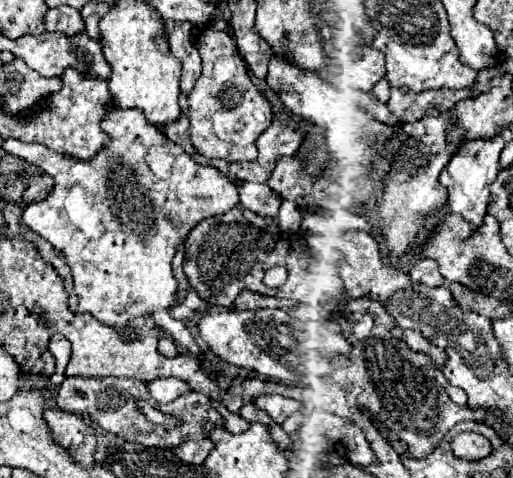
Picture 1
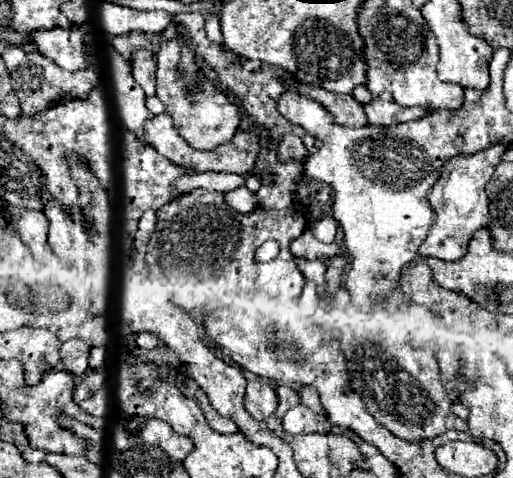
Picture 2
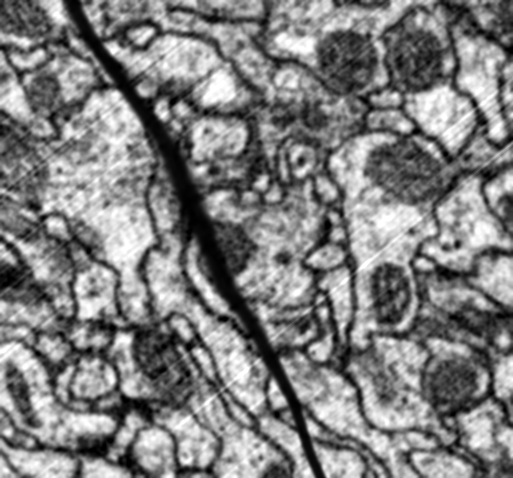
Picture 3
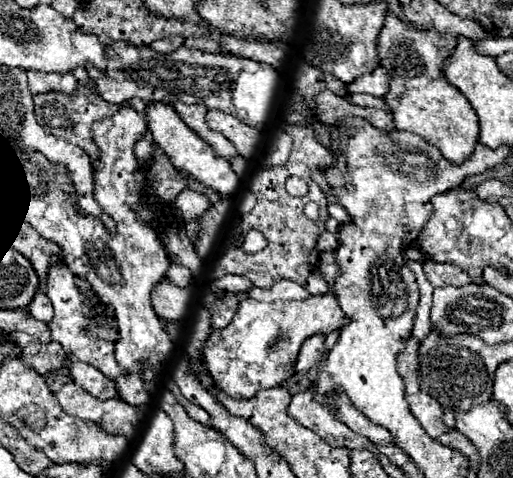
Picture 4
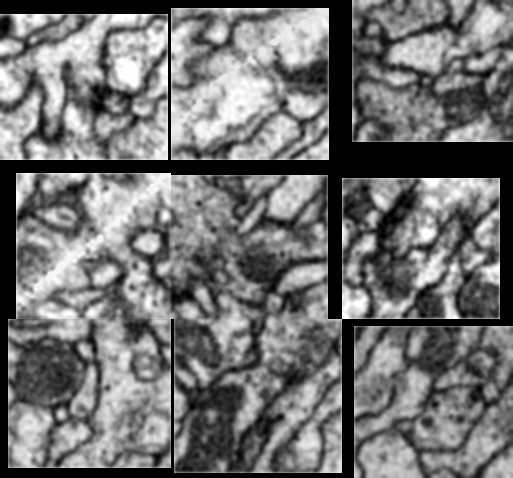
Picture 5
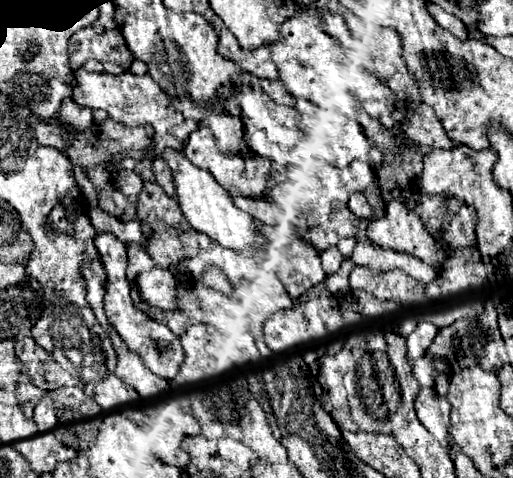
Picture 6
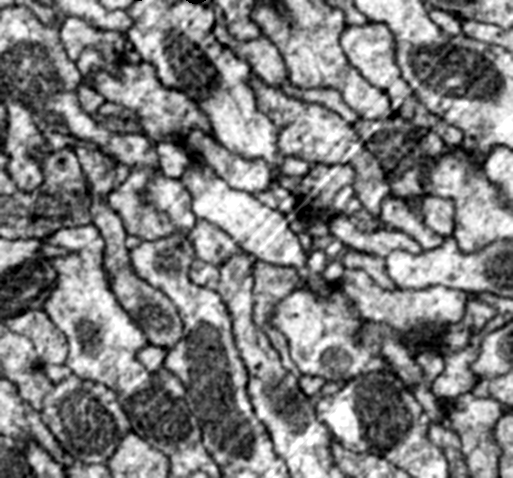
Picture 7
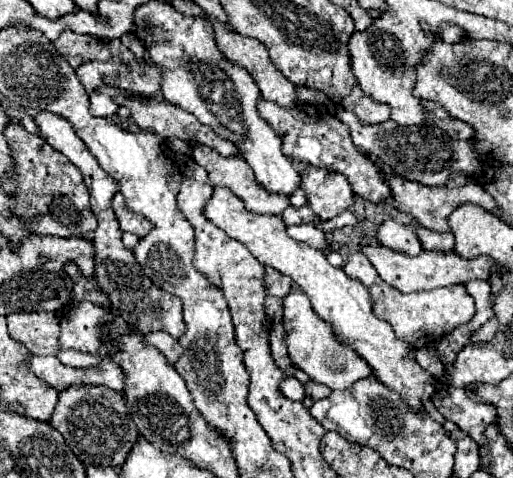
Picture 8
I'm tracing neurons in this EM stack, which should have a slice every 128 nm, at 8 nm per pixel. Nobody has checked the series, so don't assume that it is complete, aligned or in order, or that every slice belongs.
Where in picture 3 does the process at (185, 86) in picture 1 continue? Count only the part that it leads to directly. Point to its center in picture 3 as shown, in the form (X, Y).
(161, 111)

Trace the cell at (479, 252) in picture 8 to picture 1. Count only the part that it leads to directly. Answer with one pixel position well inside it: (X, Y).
(413, 27)

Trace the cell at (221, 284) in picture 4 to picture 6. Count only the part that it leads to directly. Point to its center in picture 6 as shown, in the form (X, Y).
(299, 271)

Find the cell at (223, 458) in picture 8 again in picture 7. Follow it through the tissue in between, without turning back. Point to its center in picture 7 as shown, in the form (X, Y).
(103, 345)

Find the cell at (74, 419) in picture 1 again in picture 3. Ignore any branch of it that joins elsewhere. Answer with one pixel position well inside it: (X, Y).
(95, 378)

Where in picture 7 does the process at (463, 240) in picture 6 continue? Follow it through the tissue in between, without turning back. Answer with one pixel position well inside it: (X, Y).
(438, 213)

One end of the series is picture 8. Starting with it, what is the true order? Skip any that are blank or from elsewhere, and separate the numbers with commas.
8, 7, 6, 5, 4, 3, 2, 1

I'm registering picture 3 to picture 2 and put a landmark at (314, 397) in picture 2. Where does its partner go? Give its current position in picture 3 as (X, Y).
(310, 403)

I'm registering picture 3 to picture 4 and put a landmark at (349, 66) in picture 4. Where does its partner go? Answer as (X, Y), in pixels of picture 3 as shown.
(372, 82)

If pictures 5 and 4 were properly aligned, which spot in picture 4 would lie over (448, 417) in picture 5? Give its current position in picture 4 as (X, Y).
(93, 414)

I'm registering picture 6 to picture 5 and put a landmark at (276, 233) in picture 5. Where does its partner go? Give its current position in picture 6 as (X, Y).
(215, 231)

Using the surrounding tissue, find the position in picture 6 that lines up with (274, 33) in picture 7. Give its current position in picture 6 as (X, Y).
(275, 50)

